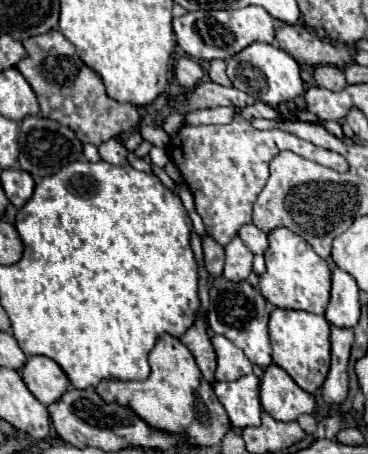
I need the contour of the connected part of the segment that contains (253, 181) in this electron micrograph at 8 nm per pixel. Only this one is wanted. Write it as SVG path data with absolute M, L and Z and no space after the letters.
M239 114L233 118L231 124L225 126L183 126L167 144L169 158L179 166L193 190L195 206L199 216L203 218L207 234L211 234L223 246L233 236L237 236L243 224L251 222L253 202L257 200L269 178L269 162L281 150L291 150L337 172L347 172L349 168L347 160L331 150L319 148L277 128L257 130Z

